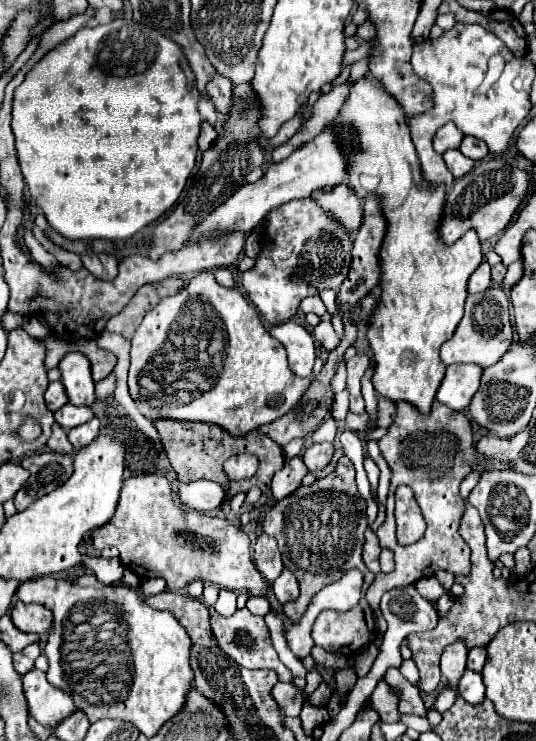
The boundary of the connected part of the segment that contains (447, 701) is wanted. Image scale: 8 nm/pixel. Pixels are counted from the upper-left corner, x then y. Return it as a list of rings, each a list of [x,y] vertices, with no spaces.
[[[446,687],[446,689],[438,695],[438,699],[436,699],[436,703],[434,703],[434,709],[436,709],[438,713],[444,713],[444,711],[448,711],[448,709],[452,707],[454,699],[456,699],[456,691],[450,689],[450,687]]]

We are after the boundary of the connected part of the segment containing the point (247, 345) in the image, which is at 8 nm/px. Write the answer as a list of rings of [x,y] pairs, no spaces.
[[[200,271],[190,277],[176,295],[162,299],[148,311],[136,329],[130,351],[128,387],[136,407],[148,419],[176,417],[184,421],[208,421],[234,433],[234,437],[240,437],[258,429],[258,425],[272,423],[276,417],[288,413],[300,401],[320,369],[322,359],[318,359],[310,377],[296,377],[288,367],[284,345],[264,329],[256,309],[244,295],[238,289],[218,285],[212,271]]]

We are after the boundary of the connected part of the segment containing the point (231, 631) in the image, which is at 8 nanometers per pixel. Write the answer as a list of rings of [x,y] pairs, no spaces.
[[[246,607],[244,609],[238,609],[234,615],[230,617],[224,617],[224,615],[218,615],[214,613],[210,617],[210,623],[212,623],[212,631],[214,631],[214,637],[218,641],[218,647],[228,655],[232,657],[240,667],[246,667],[246,669],[272,669],[278,673],[278,679],[280,681],[292,681],[292,673],[288,667],[284,667],[284,663],[280,663],[280,659],[276,657],[276,651],[272,647],[272,641],[270,641],[270,633],[268,633],[268,627],[264,623],[264,617],[256,617],[252,615]]]

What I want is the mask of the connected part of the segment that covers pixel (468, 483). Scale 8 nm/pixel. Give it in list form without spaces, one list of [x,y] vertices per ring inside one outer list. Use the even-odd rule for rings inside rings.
[[[471,472],[466,478],[462,481],[460,485],[460,495],[463,499],[466,499],[474,487],[477,485],[480,479],[480,475],[478,473]]]

